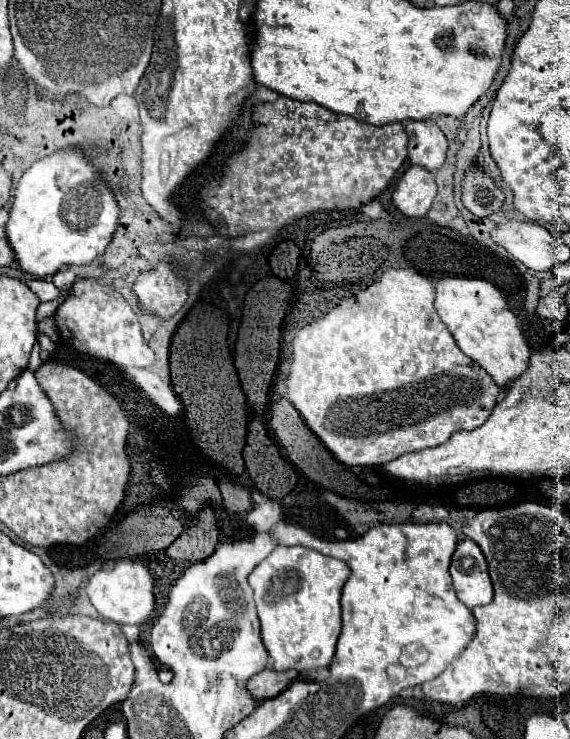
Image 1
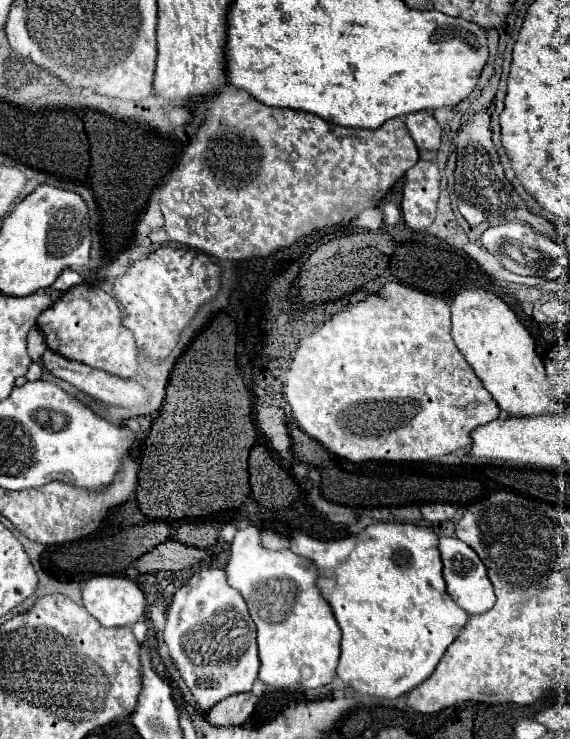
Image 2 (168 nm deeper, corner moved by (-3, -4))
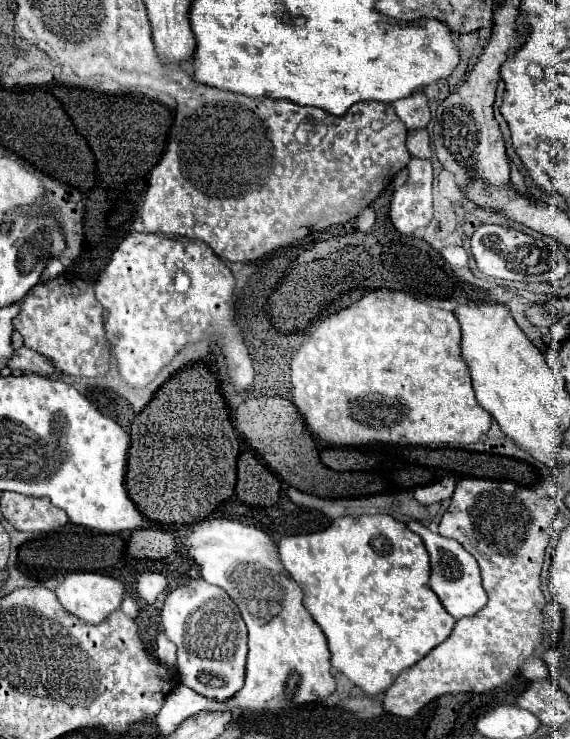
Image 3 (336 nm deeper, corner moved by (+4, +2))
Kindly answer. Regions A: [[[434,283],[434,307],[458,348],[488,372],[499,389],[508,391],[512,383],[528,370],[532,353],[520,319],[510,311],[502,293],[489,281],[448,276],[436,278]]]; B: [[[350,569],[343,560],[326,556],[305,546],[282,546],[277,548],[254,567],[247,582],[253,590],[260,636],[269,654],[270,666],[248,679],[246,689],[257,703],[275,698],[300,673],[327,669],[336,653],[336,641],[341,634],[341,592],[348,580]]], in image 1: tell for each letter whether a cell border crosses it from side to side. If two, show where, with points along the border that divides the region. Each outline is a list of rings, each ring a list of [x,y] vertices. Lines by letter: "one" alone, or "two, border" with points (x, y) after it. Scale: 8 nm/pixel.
A: one
B: two, border (270, 666), (276, 671), (292, 669), (299, 673)

